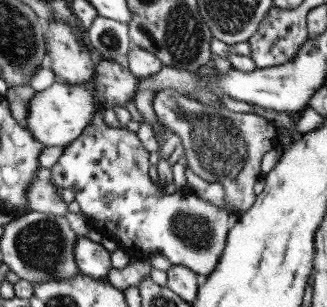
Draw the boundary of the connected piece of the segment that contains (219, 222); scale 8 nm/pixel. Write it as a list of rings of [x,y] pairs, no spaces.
[[[95,111],[94,119],[90,121],[90,124],[83,129],[83,132],[79,137],[73,140],[68,147],[63,148],[63,155],[61,155],[59,161],[50,168],[51,176],[50,181],[57,187],[57,189],[71,189],[73,192],[74,200],[78,203],[80,212],[83,213],[88,219],[89,224],[93,230],[99,231],[102,236],[111,237],[116,242],[117,247],[120,248],[122,253],[126,249],[129,251],[143,251],[151,255],[153,252],[161,253],[167,258],[167,261],[173,265],[182,265],[187,269],[193,270],[198,277],[205,277],[208,273],[212,272],[215,264],[218,262],[220,253],[224,248],[224,242],[227,237],[227,231],[229,231],[231,217],[228,212],[211,205],[208,201],[197,197],[195,194],[190,193],[188,190],[182,192],[174,192],[173,194],[164,194],[162,192],[163,187],[155,186],[148,175],[148,152],[143,149],[141,142],[137,139],[135,133],[126,130],[120,130],[119,128],[107,127],[103,123],[102,111]]]

